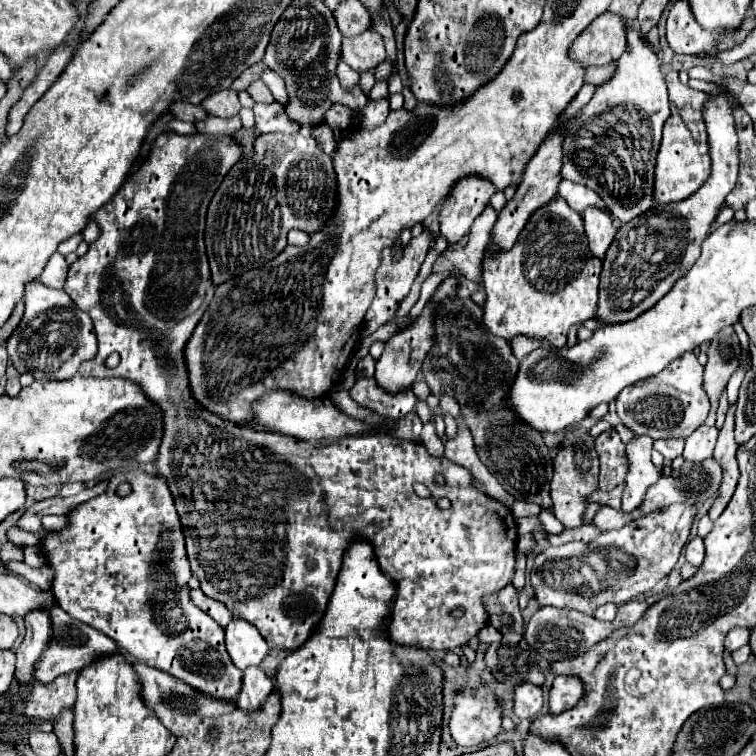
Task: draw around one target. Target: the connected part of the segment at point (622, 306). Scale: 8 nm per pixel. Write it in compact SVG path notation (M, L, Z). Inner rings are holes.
M718 86L718 94L710 94L704 104L704 122L708 132L712 172L708 180L686 200L672 204L656 204L648 212L636 216L624 224L616 238L612 240L602 274L600 274L600 300L596 310L596 320L600 326L622 324L638 318L650 310L658 300L662 300L678 278L688 274L694 262L700 256L702 240L708 238L710 226L714 224L720 208L724 206L726 196L736 184L738 178L738 136L734 124L736 104L726 96L728 88Z

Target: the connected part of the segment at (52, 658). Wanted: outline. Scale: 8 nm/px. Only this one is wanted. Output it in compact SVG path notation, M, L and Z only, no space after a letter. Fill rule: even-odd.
M60 606L48 612L50 612L50 622L52 622L52 638L48 642L48 650L44 650L44 654L40 656L40 662L36 662L36 672L32 672L32 678L36 678L38 682L48 684L62 674L68 674L72 670L82 670L88 662L94 662L98 656L120 652L112 638L94 630L92 626L76 622Z

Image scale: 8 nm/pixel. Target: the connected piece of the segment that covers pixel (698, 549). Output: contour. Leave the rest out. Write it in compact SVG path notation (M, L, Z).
M692 540L686 546L686 560L694 566L700 566L704 560L704 542L702 540Z

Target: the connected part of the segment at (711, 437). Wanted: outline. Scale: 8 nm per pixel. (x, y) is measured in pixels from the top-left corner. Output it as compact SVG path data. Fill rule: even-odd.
M702 424L698 430L694 430L692 436L686 438L686 448L684 448L684 460L688 462L704 462L712 458L714 454L714 444L718 438L718 428L710 428Z

